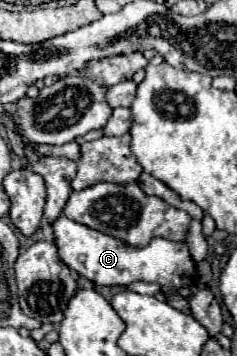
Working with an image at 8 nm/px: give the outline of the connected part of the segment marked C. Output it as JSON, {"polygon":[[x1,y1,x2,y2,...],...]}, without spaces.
{"polygon":[[64,215,52,223,52,229,58,245,58,257,78,275,90,279,94,285,128,285,132,281,156,283,162,287,162,293,168,295,168,305,182,313,192,313,188,299,178,293,180,289,196,283,196,263,192,261,184,241,154,237,146,247,132,247,116,237,90,229]]}

